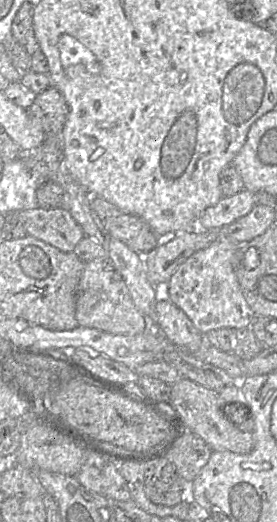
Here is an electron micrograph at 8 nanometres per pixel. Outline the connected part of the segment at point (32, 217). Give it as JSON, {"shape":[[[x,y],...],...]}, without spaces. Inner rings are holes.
{"shape":[[[66,207],[35,208],[19,212],[28,235],[63,252],[73,252],[85,236]]]}

